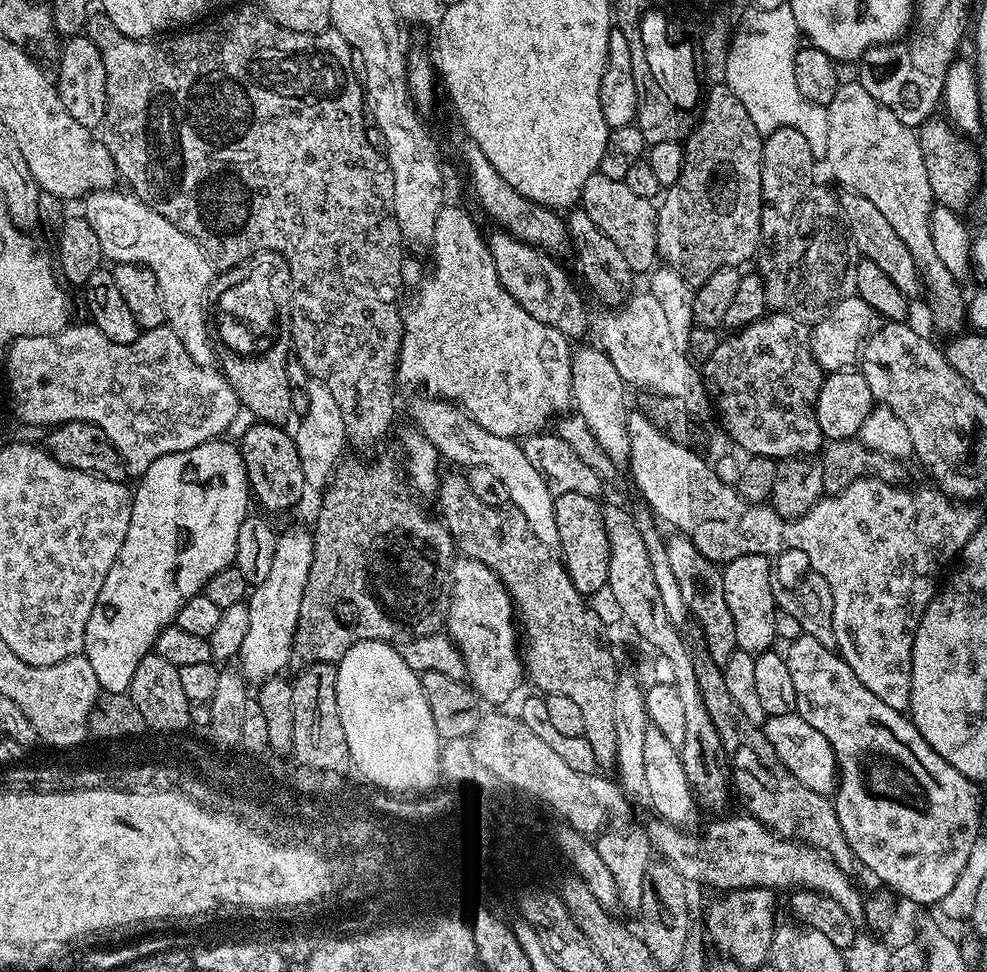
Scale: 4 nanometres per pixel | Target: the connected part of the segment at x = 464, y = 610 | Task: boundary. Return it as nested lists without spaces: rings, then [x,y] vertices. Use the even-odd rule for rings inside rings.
[[[460,556],[452,561],[452,597],[448,607],[446,635],[456,644],[456,649],[464,659],[464,670],[467,681],[477,697],[485,705],[504,706],[512,696],[512,691],[525,679],[524,661],[518,651],[518,620],[514,615],[512,595],[504,589],[504,584],[482,562],[468,556]]]

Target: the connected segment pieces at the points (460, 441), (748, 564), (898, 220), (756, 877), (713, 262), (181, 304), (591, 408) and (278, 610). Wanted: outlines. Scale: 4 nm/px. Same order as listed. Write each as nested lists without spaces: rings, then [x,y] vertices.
[[[428,398],[432,400],[416,400],[412,404],[412,416],[415,427],[440,452],[445,461],[448,460],[452,466],[464,464],[468,468],[486,466],[506,485],[506,494],[511,507],[522,510],[522,518],[530,522],[530,530],[542,538],[547,548],[555,549],[560,543],[558,538],[558,522],[554,520],[554,506],[556,501],[553,492],[544,481],[544,475],[536,469],[534,462],[526,458],[523,447],[513,437],[490,434],[478,422],[468,417],[467,412],[458,405],[439,398]]]
[[[746,554],[723,565],[726,606],[730,606],[730,618],[734,618],[734,638],[737,649],[741,652],[759,654],[769,651],[777,643],[774,614],[778,605],[772,589],[772,564],[773,561],[769,557]]]
[[[844,82],[837,88],[834,98],[826,105],[829,132],[829,146],[826,164],[832,167],[832,176],[841,184],[841,189],[862,194],[862,198],[870,198],[874,207],[886,217],[886,222],[894,226],[898,238],[906,242],[906,250],[914,254],[914,262],[924,282],[924,292],[928,296],[928,308],[932,311],[932,320],[947,334],[956,334],[966,324],[966,296],[960,293],[961,281],[950,270],[946,270],[942,258],[938,258],[934,250],[934,238],[930,238],[930,222],[934,197],[930,190],[930,178],[926,178],[926,162],[922,158],[922,146],[919,135],[907,128],[882,102],[876,102],[870,94],[866,94],[866,86],[859,82]]]
[[[741,814],[732,816],[729,820],[716,820],[697,836],[695,831],[678,828],[667,820],[656,818],[653,821],[646,828],[653,849],[657,853],[661,852],[669,860],[667,863],[678,869],[689,882],[697,880],[700,884],[709,884],[712,888],[720,888],[719,890],[809,888],[834,898],[834,902],[838,902],[838,906],[842,906],[842,910],[846,910],[846,914],[853,918],[864,916],[865,897],[860,896],[859,890],[852,885],[853,877],[849,873],[843,872],[829,856],[818,849],[776,835],[753,816]]]
[[[716,82],[711,85],[712,89],[707,89],[706,95],[702,100],[704,113],[699,113],[696,127],[693,128],[684,145],[684,169],[682,174],[678,174],[678,182],[670,186],[659,201],[656,209],[656,255],[667,267],[680,272],[685,280],[689,282],[699,282],[710,278],[723,268],[734,268],[744,266],[744,263],[755,254],[756,248],[761,247],[760,242],[760,215],[762,214],[762,150],[764,149],[764,136],[755,128],[754,122],[750,120],[750,115],[738,100],[738,95],[731,92],[724,82]]]
[[[103,188],[100,192],[89,192],[82,200],[84,204],[82,215],[86,218],[86,222],[90,222],[94,234],[98,234],[98,242],[102,245],[105,261],[113,265],[140,264],[143,268],[148,268],[158,282],[158,294],[162,294],[162,310],[167,327],[172,328],[174,334],[178,334],[182,346],[186,346],[186,354],[190,354],[194,362],[207,368],[213,367],[214,344],[210,339],[209,321],[208,324],[204,321],[204,295],[212,284],[212,272],[214,273],[212,261],[208,259],[199,242],[187,236],[182,230],[178,230],[174,222],[162,218],[158,210],[146,206],[146,202],[132,195],[131,191],[120,191],[116,188]]]
[[[599,346],[571,349],[570,366],[573,407],[576,414],[589,426],[591,434],[598,439],[603,452],[617,468],[627,467],[630,452],[628,432],[627,387],[624,379],[614,370],[614,362]]]
[[[296,528],[279,537],[274,550],[274,562],[266,582],[255,585],[247,597],[250,614],[250,630],[242,641],[238,657],[239,671],[249,682],[268,680],[283,673],[292,658],[294,630],[298,626],[298,610],[302,610],[302,590],[306,590],[306,578],[312,561],[312,532]]]

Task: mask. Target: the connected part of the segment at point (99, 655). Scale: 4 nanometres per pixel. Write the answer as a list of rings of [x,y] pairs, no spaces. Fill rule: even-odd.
[[[217,438],[207,440],[190,450],[182,450],[174,454],[166,454],[158,458],[146,470],[144,475],[139,477],[132,494],[132,509],[130,510],[130,530],[126,530],[126,542],[122,542],[122,550],[118,550],[118,558],[114,558],[114,566],[110,566],[110,574],[106,574],[106,582],[102,582],[102,590],[98,590],[98,602],[94,602],[94,610],[90,610],[90,622],[86,622],[86,638],[84,639],[83,655],[87,656],[90,666],[94,666],[94,674],[98,674],[98,682],[104,692],[127,693],[130,682],[134,678],[134,670],[138,670],[138,662],[149,655],[156,647],[156,639],[163,628],[169,627],[175,621],[178,610],[190,598],[201,595],[204,591],[204,584],[218,570],[229,567],[236,559],[236,547],[238,546],[238,526],[250,515],[248,500],[250,504],[250,489],[248,487],[248,475],[244,459],[239,447],[232,444],[228,438]]]

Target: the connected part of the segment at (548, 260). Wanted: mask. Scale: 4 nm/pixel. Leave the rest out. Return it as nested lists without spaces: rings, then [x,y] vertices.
[[[496,230],[493,236],[487,237],[488,249],[494,258],[494,270],[498,270],[498,278],[502,286],[530,314],[530,318],[538,318],[538,322],[546,322],[546,326],[554,326],[564,336],[575,338],[590,328],[590,311],[584,305],[578,289],[572,280],[555,264],[549,253],[541,252],[525,240],[519,240],[509,232]]]

